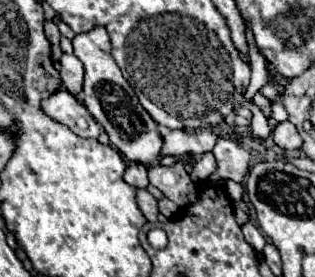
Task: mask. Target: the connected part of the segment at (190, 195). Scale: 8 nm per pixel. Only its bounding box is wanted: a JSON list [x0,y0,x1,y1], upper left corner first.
[148,160,198,208]

